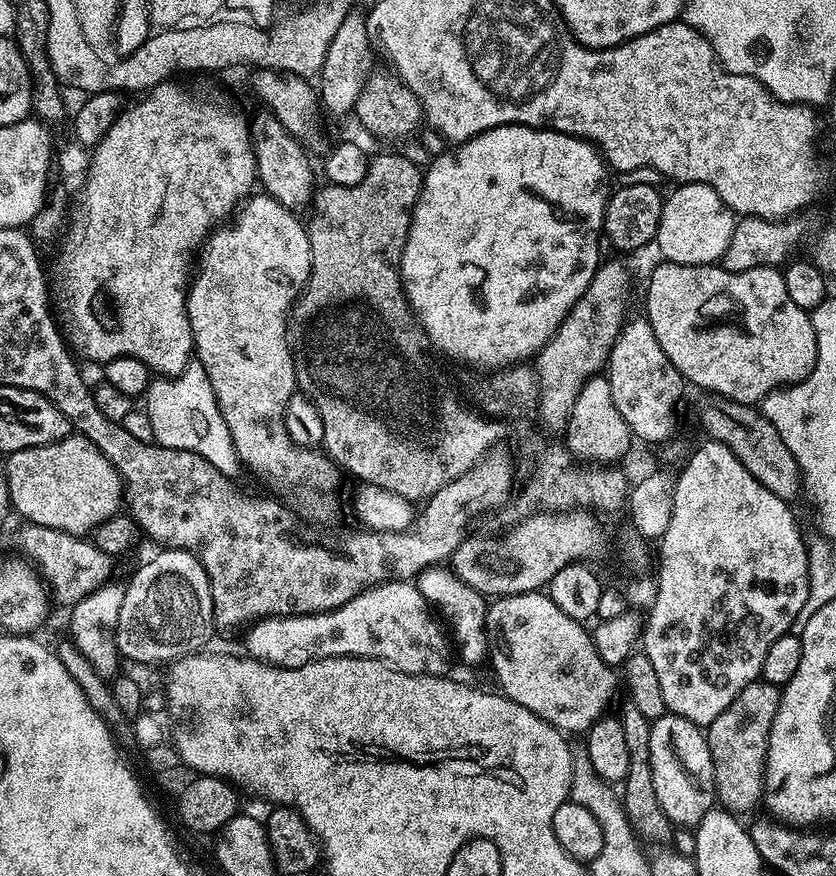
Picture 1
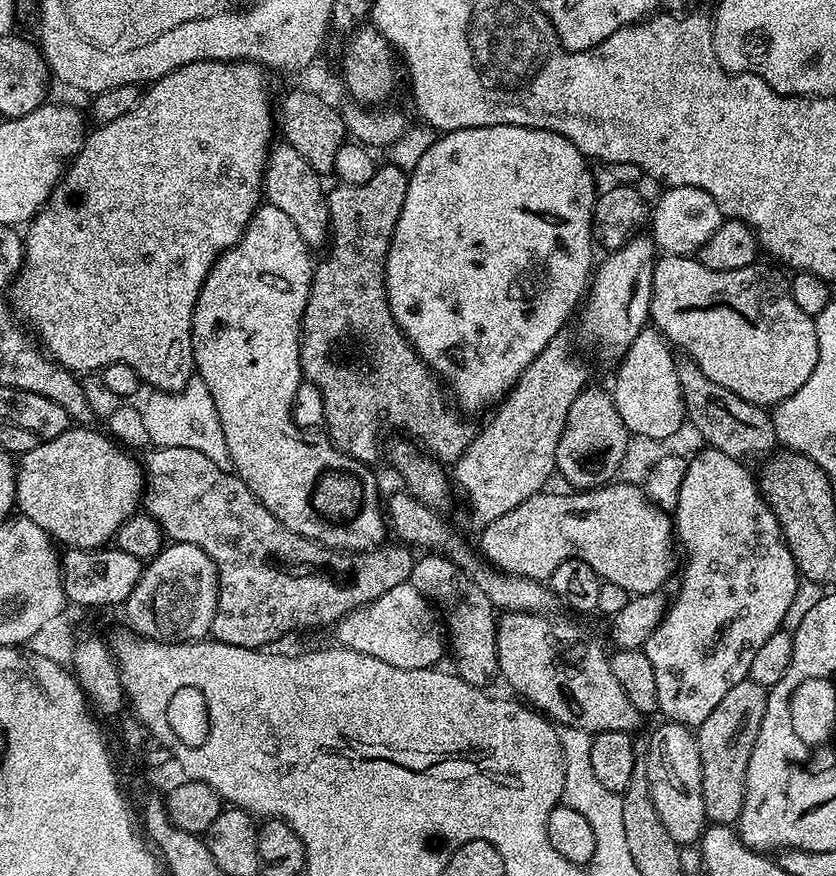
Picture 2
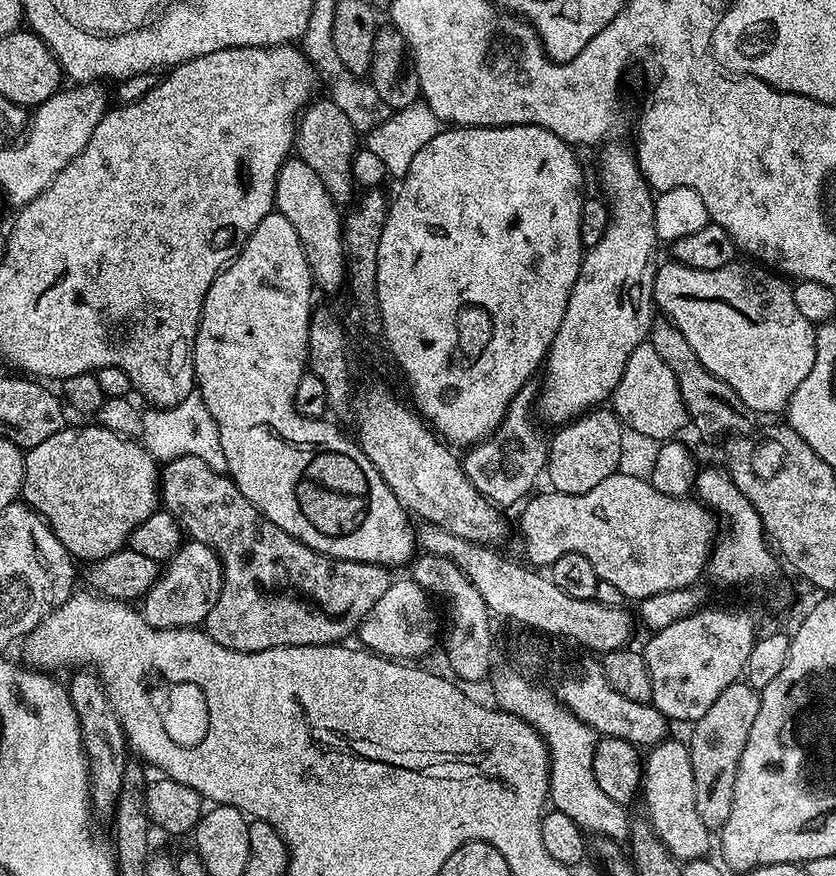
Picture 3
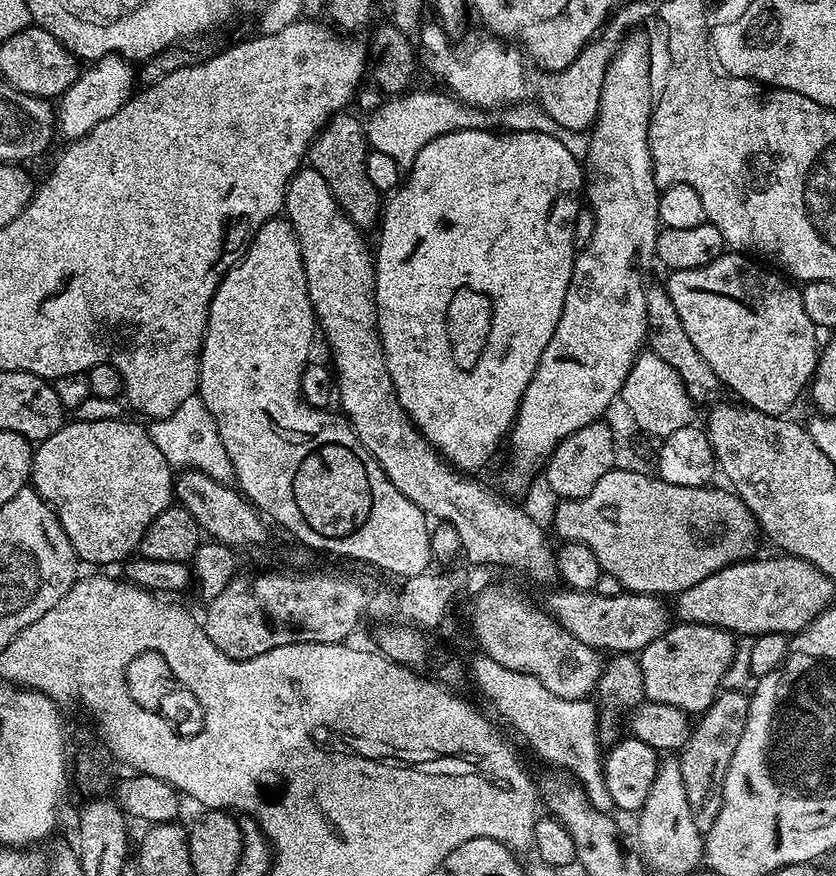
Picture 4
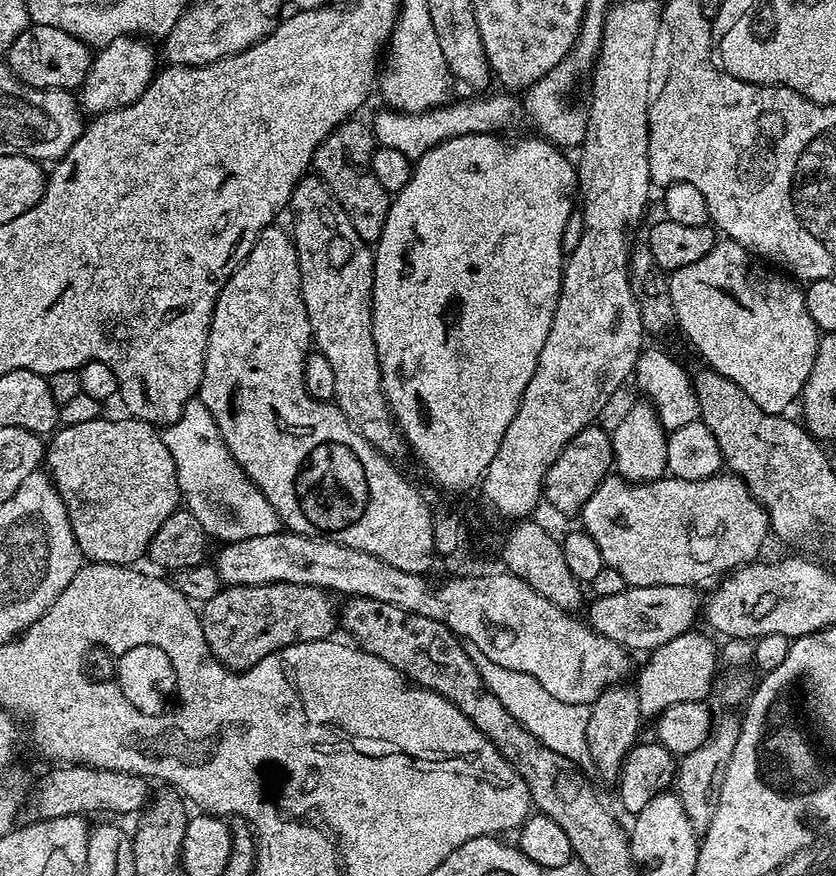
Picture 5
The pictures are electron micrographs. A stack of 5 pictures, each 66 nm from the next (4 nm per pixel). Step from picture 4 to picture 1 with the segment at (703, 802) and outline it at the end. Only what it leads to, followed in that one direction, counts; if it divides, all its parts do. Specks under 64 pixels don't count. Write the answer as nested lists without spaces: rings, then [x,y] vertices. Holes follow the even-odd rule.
[[[763,682],[747,684],[738,694],[738,698],[734,698],[734,702],[730,702],[730,706],[726,706],[726,710],[722,710],[722,714],[718,714],[718,718],[714,718],[714,722],[707,725],[706,735],[714,768],[715,799],[725,812],[733,814],[748,812],[761,801],[764,786],[764,755],[768,749],[770,726],[780,705],[780,693],[781,689],[775,684]]]

